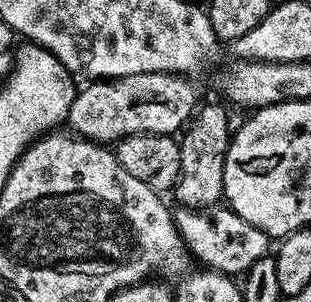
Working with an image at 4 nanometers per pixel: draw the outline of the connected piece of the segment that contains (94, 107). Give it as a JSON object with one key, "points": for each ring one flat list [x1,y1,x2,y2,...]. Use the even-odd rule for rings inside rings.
{"points":[[149,72,87,83,90,85,74,95,67,125,75,135,101,144,114,144,138,134,177,133,199,103,198,92,190,80,193,79,177,72]]}

